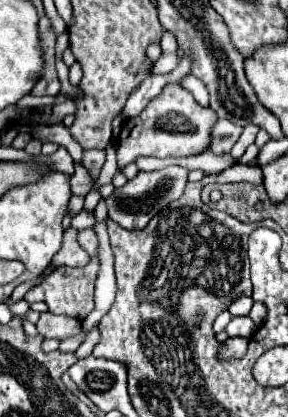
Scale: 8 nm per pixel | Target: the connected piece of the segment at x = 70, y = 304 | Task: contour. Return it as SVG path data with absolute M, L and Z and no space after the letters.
M93 227L79 231L77 235L79 245L83 245L83 249L87 249L87 253L91 255L91 261L87 267L83 269L73 269L73 267L57 267L53 273L49 275L41 275L39 285L31 287L29 293L25 295L25 299L29 303L35 301L45 301L49 305L49 311L55 315L67 315L67 317L75 317L79 321L83 321L95 307L93 303L93 287L95 287L95 277L99 273L99 257L97 257L97 247L99 247L99 239Z

